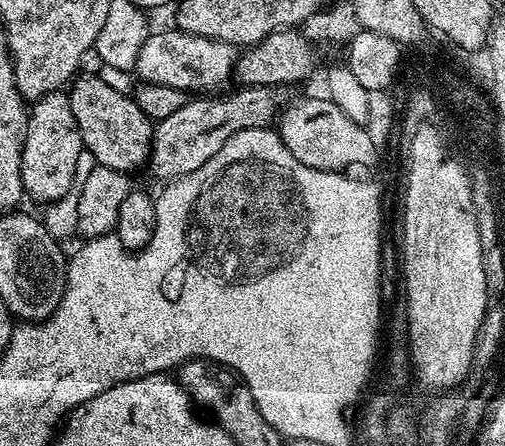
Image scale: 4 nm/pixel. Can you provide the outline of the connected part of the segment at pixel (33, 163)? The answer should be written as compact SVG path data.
M68 92L48 93L43 95L43 99L32 102L21 152L21 187L24 196L42 203L64 202L64 197L74 192L76 164L82 150L79 123L75 123Z

